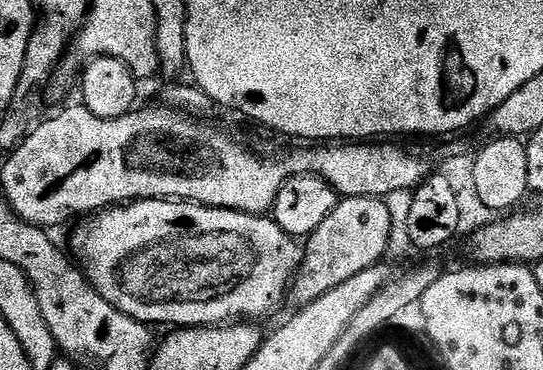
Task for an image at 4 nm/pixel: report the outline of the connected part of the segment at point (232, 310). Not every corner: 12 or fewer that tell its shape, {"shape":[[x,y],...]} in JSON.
{"shape":[[144,198],[69,249],[120,312],[266,318],[302,263],[273,217]]}

